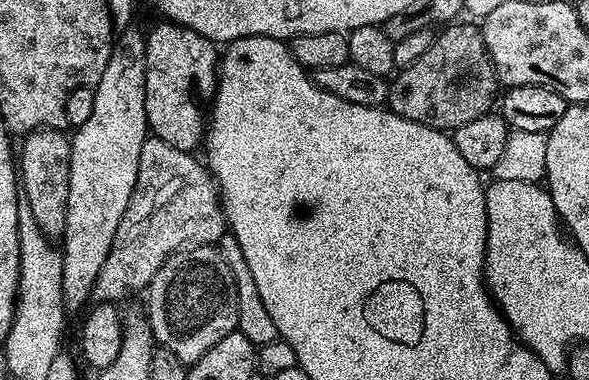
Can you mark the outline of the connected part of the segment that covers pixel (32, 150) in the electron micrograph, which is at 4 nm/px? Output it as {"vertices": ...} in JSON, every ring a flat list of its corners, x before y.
{"vertices":[[40,128,38,132,26,133,22,137,23,149,17,152,17,180,25,197,25,207,48,238,62,237,67,221,71,142,63,135,57,128]]}

